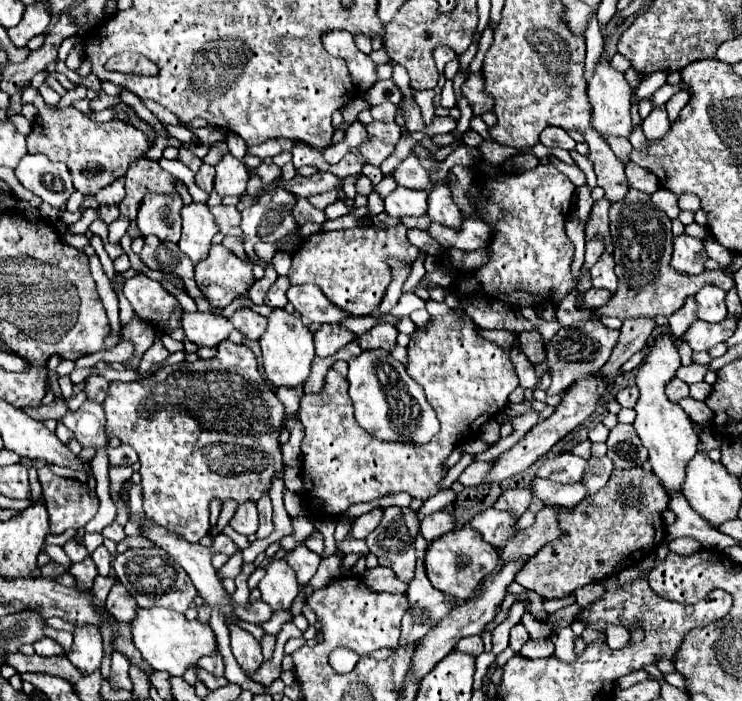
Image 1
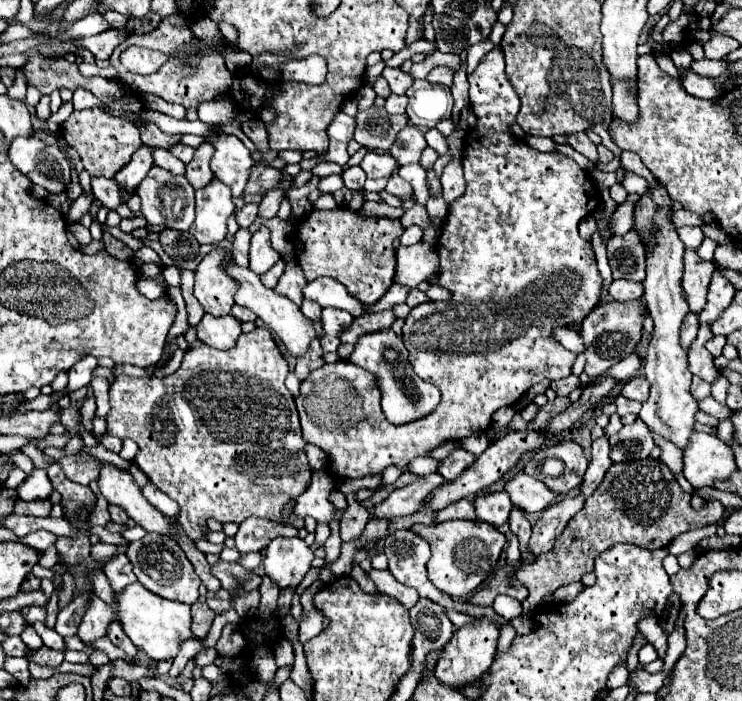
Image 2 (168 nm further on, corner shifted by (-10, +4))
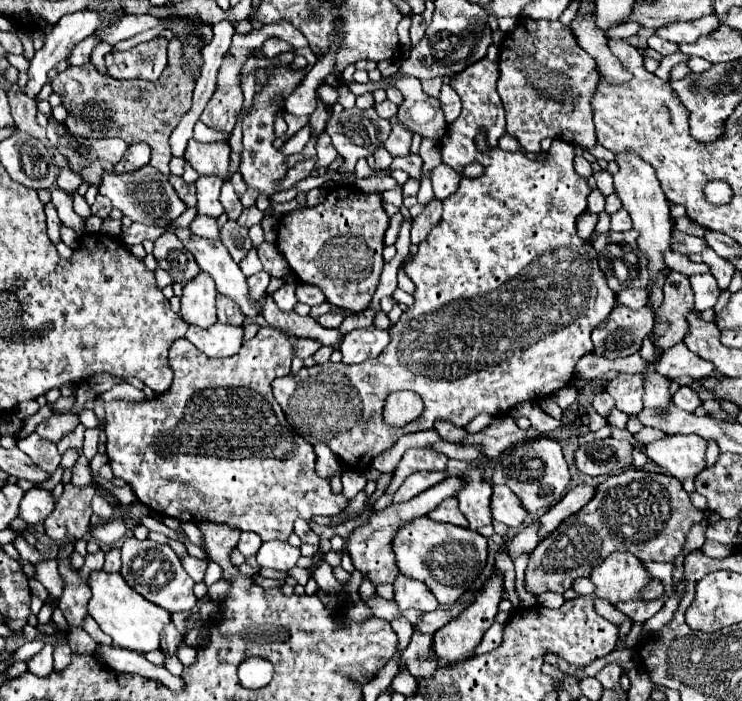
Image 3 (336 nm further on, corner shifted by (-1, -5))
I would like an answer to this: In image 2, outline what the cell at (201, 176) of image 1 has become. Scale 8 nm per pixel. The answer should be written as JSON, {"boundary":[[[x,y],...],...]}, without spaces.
{"boundary":[[[202,144],[202,146],[196,148],[196,154],[194,154],[192,162],[186,164],[186,178],[196,190],[204,188],[214,178],[212,168],[210,168],[210,158],[212,158],[212,146]]]}

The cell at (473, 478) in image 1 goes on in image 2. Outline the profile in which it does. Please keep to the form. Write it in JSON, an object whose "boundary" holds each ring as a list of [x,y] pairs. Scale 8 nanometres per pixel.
{"boundary":[[[454,450],[448,458],[442,460],[438,472],[444,476],[444,480],[452,482],[452,480],[456,480],[466,468],[470,468],[474,462],[476,462],[476,456],[474,456],[472,452],[466,452],[466,450]]]}

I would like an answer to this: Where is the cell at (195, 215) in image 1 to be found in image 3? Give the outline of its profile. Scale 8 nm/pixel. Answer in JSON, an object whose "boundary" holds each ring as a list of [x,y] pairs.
{"boundary":[[[199,177],[195,187],[197,187],[197,209],[201,215],[211,215],[219,217],[223,213],[223,205],[219,201],[223,179],[221,177]]]}

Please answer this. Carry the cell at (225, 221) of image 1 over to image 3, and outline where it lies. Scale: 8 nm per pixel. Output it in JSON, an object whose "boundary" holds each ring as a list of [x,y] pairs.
{"boundary":[[[253,205],[253,207],[249,207],[249,209],[245,209],[245,211],[241,213],[239,223],[241,223],[243,227],[251,227],[251,225],[255,225],[255,223],[261,223],[261,219],[263,219],[263,211],[259,211],[259,209]]]}

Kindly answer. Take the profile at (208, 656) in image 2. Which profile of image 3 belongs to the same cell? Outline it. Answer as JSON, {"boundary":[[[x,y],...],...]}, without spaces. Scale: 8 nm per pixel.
{"boundary":[[[181,639],[179,645],[177,645],[177,659],[179,659],[185,667],[189,667],[189,665],[195,661],[195,655],[197,655],[197,651]]]}

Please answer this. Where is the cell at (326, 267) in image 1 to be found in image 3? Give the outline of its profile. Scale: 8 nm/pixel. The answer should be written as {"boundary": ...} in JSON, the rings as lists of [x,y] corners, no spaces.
{"boundary":[[[337,185],[327,191],[323,203],[285,213],[279,221],[275,247],[285,257],[289,267],[295,271],[299,281],[319,287],[331,305],[343,311],[359,313],[365,309],[365,305],[371,303],[371,297],[379,285],[379,275],[385,265],[381,251],[387,227],[389,227],[389,215],[383,209],[381,193],[361,193],[351,185]]]}

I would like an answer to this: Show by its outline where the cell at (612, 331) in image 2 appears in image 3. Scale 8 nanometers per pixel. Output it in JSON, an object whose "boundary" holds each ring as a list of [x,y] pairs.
{"boundary":[[[617,305],[611,315],[599,327],[593,329],[593,353],[607,359],[619,359],[637,353],[643,339],[653,331],[653,315],[655,313],[651,307],[633,311],[623,305]]]}

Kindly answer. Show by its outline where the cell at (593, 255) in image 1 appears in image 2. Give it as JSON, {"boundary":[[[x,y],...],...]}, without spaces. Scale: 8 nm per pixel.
{"boundary":[[[622,202],[616,212],[610,218],[610,228],[612,228],[612,236],[620,236],[626,234],[632,228],[632,202]]]}

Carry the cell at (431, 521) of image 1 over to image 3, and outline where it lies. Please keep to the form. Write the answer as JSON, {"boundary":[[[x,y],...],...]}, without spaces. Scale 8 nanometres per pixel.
{"boundary":[[[447,497],[447,501],[443,501],[437,509],[433,509],[427,517],[433,519],[433,521],[443,521],[443,523],[467,527],[467,519],[465,519],[465,515],[459,511],[455,497]]]}

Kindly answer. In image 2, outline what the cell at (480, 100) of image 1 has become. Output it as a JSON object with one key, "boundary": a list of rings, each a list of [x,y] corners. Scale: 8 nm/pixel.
{"boundary":[[[496,46],[494,50],[490,50],[482,62],[478,64],[478,68],[468,76],[468,82],[470,82],[470,108],[472,112],[476,114],[478,122],[476,126],[468,132],[468,138],[466,138],[466,144],[464,144],[464,154],[462,154],[462,166],[464,166],[464,178],[466,178],[466,192],[460,200],[452,202],[450,208],[448,208],[448,216],[446,216],[446,222],[442,226],[442,232],[440,232],[440,238],[438,238],[438,254],[440,254],[440,270],[428,278],[430,284],[438,282],[438,286],[444,286],[452,292],[452,298],[448,302],[426,302],[426,304],[420,304],[416,308],[412,308],[410,316],[406,318],[406,324],[404,324],[404,346],[408,348],[410,352],[410,362],[412,362],[412,368],[414,372],[420,376],[420,378],[426,378],[426,382],[434,384],[440,388],[442,392],[442,402],[438,404],[438,408],[428,414],[426,418],[422,420],[416,420],[416,422],[410,422],[410,424],[404,424],[404,426],[394,426],[390,424],[384,414],[382,414],[382,408],[380,408],[380,392],[376,388],[376,380],[370,372],[358,368],[356,364],[348,362],[348,360],[338,360],[334,364],[324,364],[322,368],[314,370],[302,384],[300,384],[300,398],[296,400],[296,406],[298,406],[298,414],[300,414],[300,424],[302,424],[302,436],[308,444],[316,444],[320,446],[328,460],[330,460],[330,474],[338,480],[362,480],[366,476],[374,476],[374,474],[382,474],[384,468],[388,466],[396,466],[400,468],[402,472],[408,472],[408,464],[410,460],[418,458],[418,456],[428,456],[432,450],[436,450],[438,446],[442,446],[444,442],[448,440],[462,440],[462,438],[468,438],[472,434],[480,434],[480,432],[486,432],[492,424],[492,414],[498,410],[498,408],[504,408],[504,406],[512,406],[514,402],[518,402],[534,384],[542,382],[544,378],[548,380],[562,380],[566,376],[570,376],[570,368],[572,368],[572,362],[576,358],[576,354],[564,350],[552,336],[552,328],[558,328],[558,326],[574,326],[576,330],[580,328],[580,322],[584,320],[584,316],[596,308],[598,304],[598,296],[600,296],[600,288],[602,288],[602,278],[596,270],[596,258],[594,258],[594,250],[592,250],[592,244],[582,240],[578,236],[578,222],[592,214],[598,206],[600,206],[600,192],[596,188],[596,184],[592,182],[592,178],[588,176],[588,172],[584,172],[572,158],[560,154],[560,152],[538,152],[534,148],[530,148],[526,142],[522,140],[516,140],[512,134],[510,134],[510,124],[514,122],[518,110],[520,110],[520,100],[518,100],[518,94],[514,92],[512,84],[506,80],[506,74],[504,74],[504,56],[502,56],[502,50]]]}

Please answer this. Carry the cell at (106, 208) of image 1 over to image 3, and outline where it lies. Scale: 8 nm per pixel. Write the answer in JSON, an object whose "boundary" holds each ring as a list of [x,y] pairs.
{"boundary":[[[69,169],[59,171],[59,177],[57,177],[57,187],[59,189],[63,189],[67,193],[73,193],[73,191],[77,191],[81,187],[81,183],[83,183],[81,177],[75,175],[73,171],[69,171]]]}

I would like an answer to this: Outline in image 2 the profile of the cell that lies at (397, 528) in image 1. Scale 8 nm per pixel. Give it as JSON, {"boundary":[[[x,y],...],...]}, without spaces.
{"boundary":[[[396,530],[392,536],[384,538],[384,544],[388,570],[398,582],[416,588],[420,596],[436,600],[446,608],[454,606],[454,600],[428,580],[426,562],[430,560],[430,546],[424,538],[416,536],[412,530]]]}

